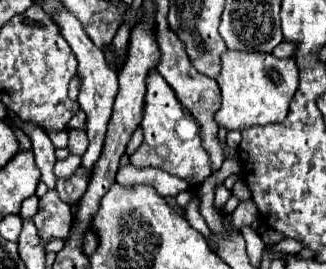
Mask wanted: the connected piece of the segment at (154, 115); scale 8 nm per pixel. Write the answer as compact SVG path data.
M156 68L150 70L146 96L144 96L144 116L142 116L142 130L144 130L144 142L140 148L130 156L130 164L136 168L162 168L172 176L180 176L190 184L190 188L198 188L208 176L210 176L210 158L206 150L202 148L202 140L196 134L192 140L182 140L174 126L182 118L182 104L178 102L174 90L168 86L168 82L158 74Z

